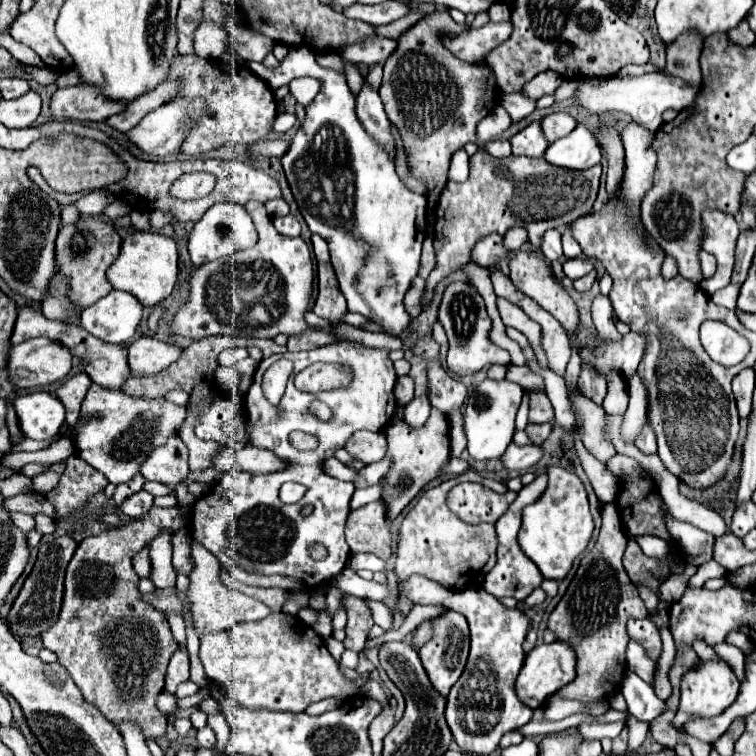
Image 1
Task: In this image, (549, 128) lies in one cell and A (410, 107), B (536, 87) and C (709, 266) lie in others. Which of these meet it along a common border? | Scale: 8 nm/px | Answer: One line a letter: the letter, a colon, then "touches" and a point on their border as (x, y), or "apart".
A: apart
B: apart
C: apart

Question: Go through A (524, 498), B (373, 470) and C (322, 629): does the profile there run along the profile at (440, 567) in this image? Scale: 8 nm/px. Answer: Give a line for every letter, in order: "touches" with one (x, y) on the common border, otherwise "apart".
A: touches (495, 555)
B: apart
C: apart

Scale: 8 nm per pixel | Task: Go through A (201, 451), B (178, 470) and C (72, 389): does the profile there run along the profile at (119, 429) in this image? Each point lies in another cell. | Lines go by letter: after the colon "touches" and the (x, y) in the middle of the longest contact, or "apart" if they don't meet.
A: touches (183, 421)
B: touches (154, 448)
C: touches (82, 402)

